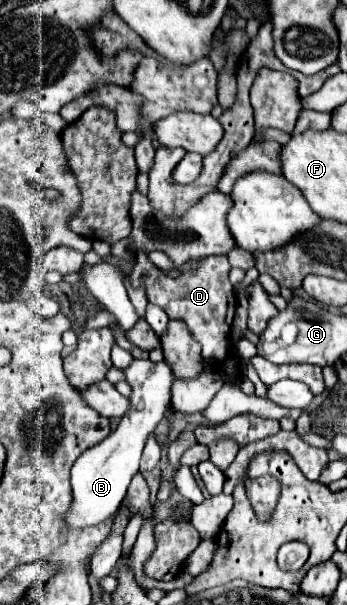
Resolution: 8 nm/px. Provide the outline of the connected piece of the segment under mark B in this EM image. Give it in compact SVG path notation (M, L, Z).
M134 360L124 374L126 382L132 386L128 414L114 432L110 432L100 444L88 448L72 466L72 504L66 518L68 530L90 528L116 514L132 476L138 472L144 442L164 418L166 406L172 398L170 386L174 382L174 374L166 362L156 364L152 360Z

